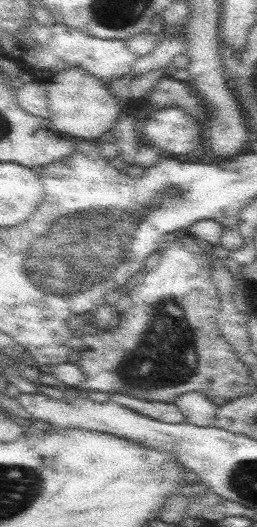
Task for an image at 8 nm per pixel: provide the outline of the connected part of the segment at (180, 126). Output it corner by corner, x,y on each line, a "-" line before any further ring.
180,107
164,108
149,116
144,132
140,145
153,145
170,158
194,152
202,142
199,124

